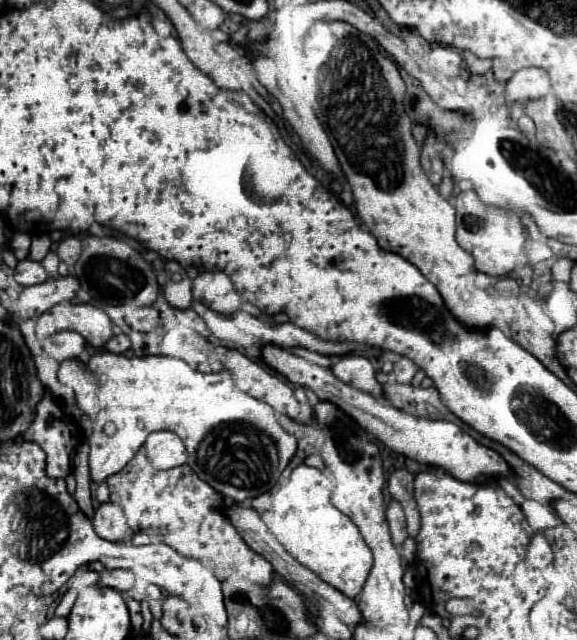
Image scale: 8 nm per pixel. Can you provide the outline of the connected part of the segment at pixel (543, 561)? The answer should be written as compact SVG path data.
M534 534L528 552L526 552L526 566L530 568L546 568L554 560L554 550L548 544L544 534Z

